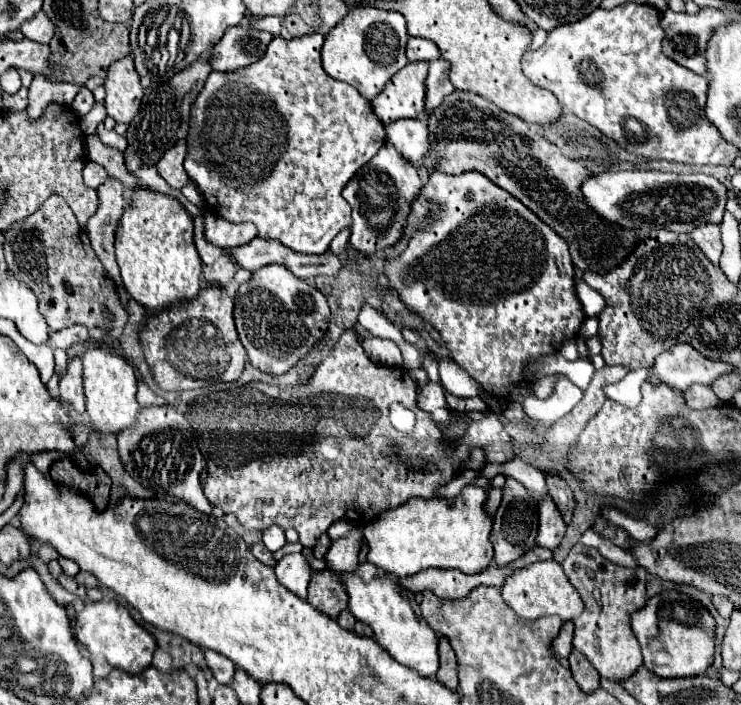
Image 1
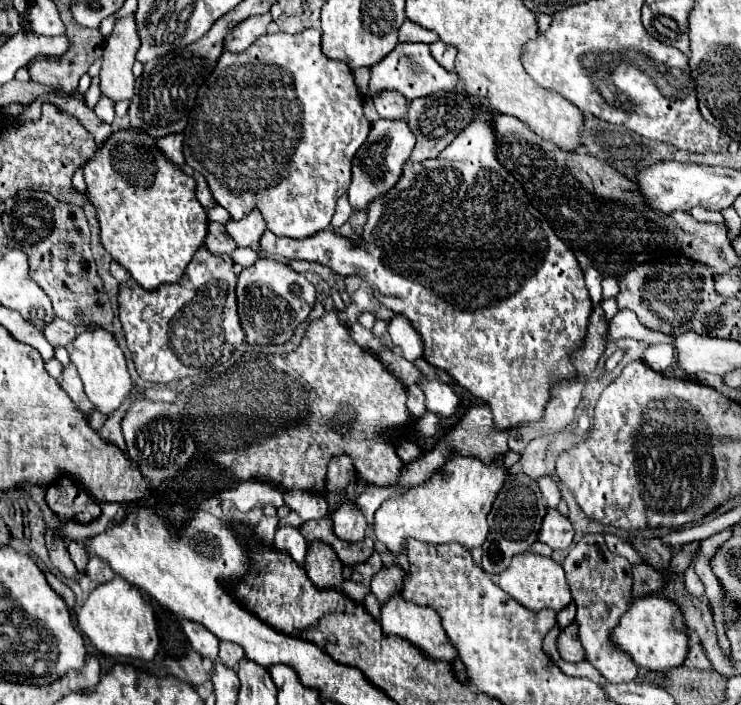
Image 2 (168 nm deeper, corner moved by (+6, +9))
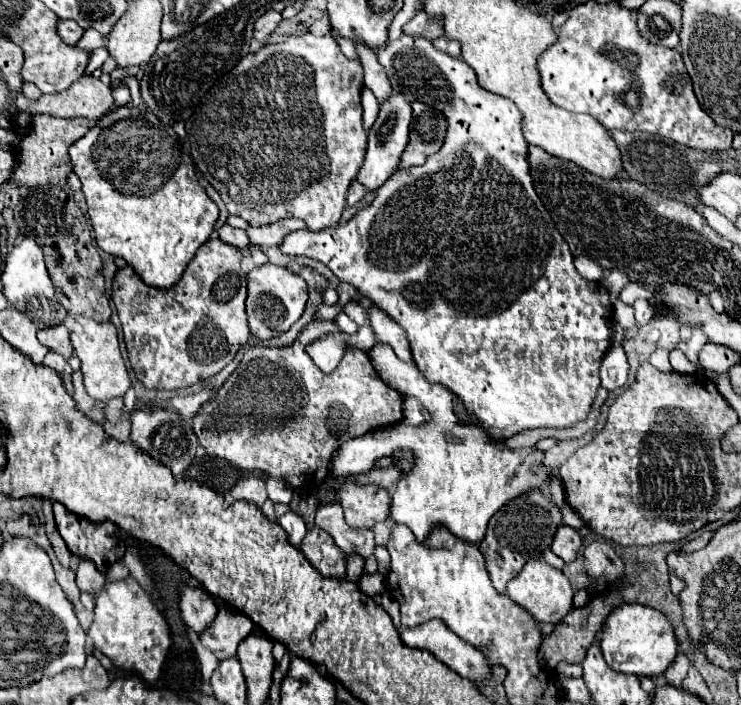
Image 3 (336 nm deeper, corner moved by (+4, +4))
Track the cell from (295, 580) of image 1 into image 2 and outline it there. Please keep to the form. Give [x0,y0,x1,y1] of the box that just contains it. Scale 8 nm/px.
[273,528,307,566]

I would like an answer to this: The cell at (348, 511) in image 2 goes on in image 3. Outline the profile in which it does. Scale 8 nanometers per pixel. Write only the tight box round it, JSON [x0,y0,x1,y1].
[337,481,391,529]

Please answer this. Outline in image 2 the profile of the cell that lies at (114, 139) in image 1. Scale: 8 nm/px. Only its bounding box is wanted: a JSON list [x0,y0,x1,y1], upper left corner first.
[208,205,231,224]

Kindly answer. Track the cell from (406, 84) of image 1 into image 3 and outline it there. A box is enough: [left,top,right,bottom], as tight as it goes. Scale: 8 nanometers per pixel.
[279,35,613,439]

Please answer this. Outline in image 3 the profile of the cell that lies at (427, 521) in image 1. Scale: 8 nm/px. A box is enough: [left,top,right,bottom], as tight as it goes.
[331,343,551,541]

